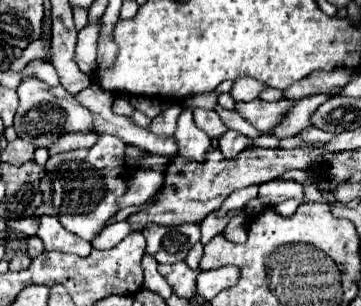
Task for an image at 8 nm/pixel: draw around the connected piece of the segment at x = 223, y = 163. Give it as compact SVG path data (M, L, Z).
M214 147L208 151L208 157L204 161L188 161L186 157L178 155L170 159L168 169L164 171L164 189L156 193L154 203L132 213L126 221L132 225L132 231L142 231L148 223L158 223L164 227L176 227L184 223L202 223L204 217L216 211L232 191L278 179L284 171L290 171L290 169L308 169L308 165L328 161L334 155L336 153L330 153L324 149L284 151L284 149L258 149L258 147L248 147L232 159L224 157L222 151Z

